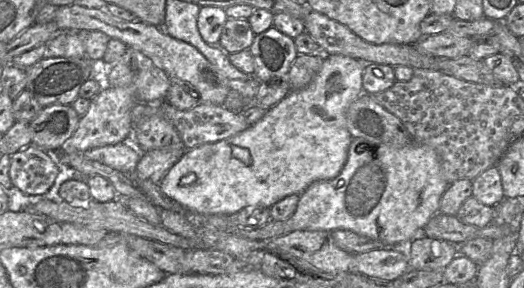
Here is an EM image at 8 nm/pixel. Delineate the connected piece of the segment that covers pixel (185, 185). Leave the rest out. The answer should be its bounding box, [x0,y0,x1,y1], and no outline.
[159,55,364,215]

